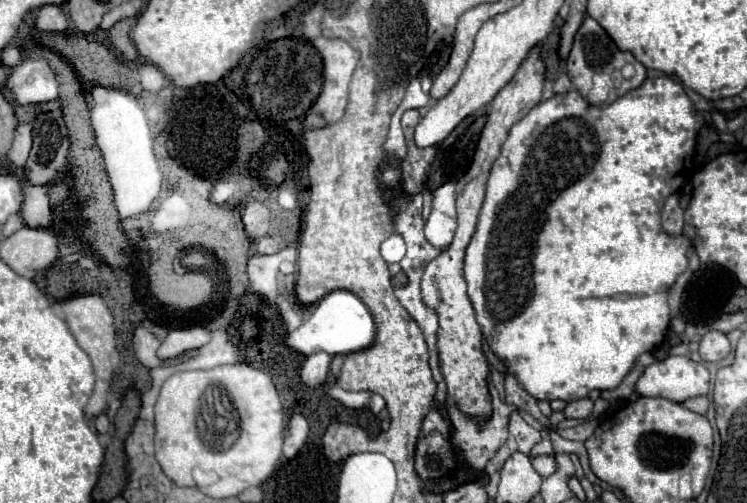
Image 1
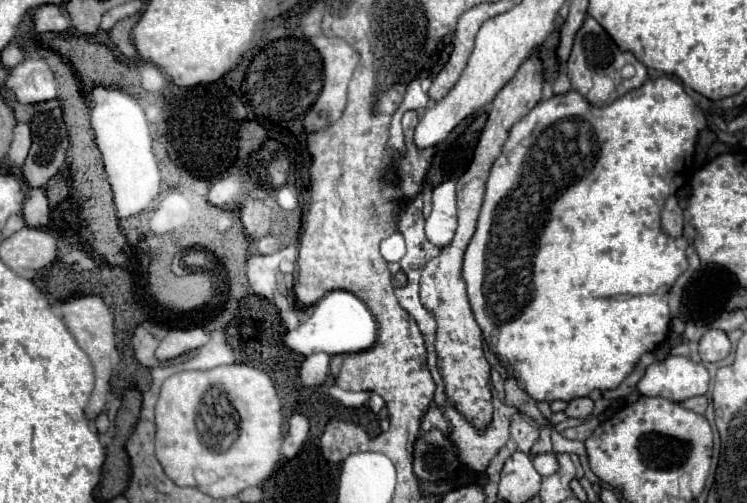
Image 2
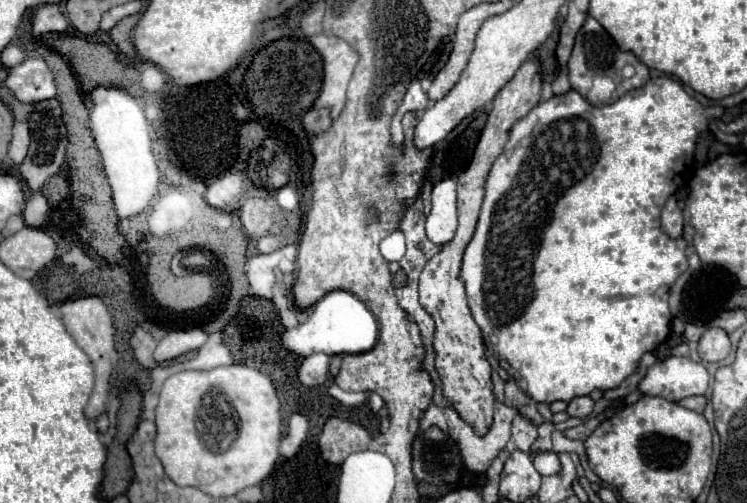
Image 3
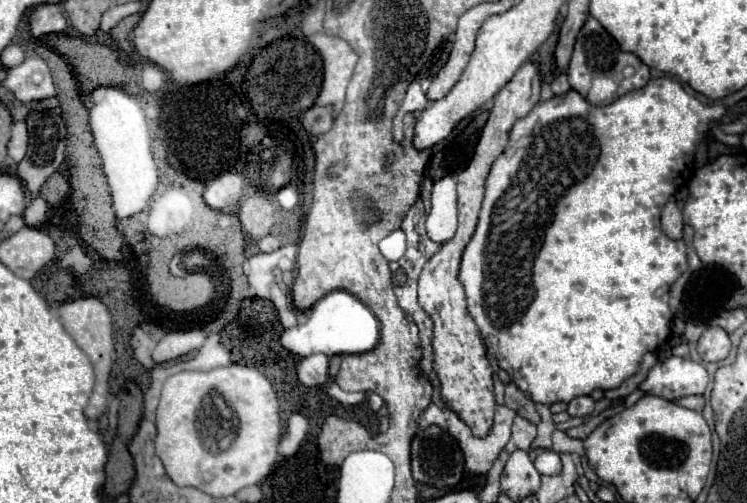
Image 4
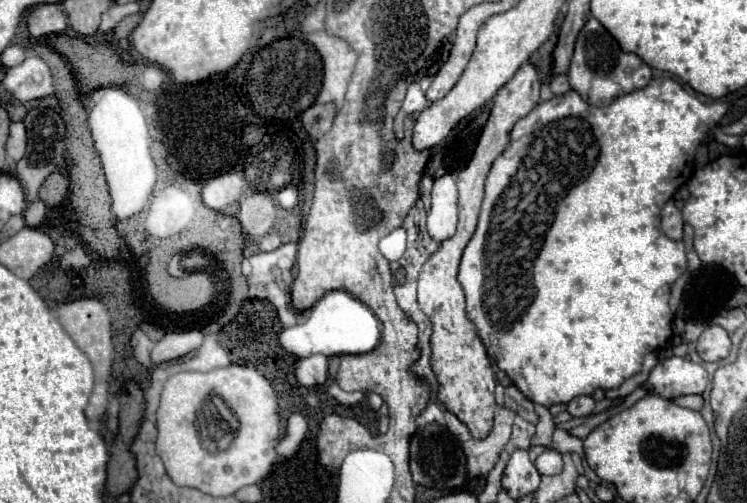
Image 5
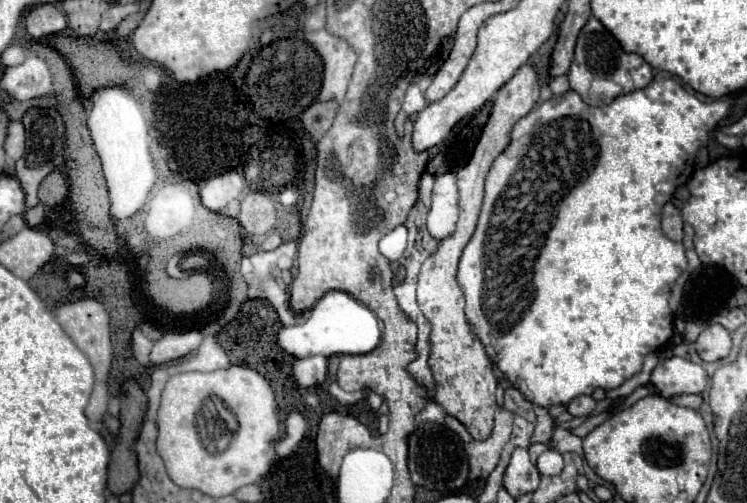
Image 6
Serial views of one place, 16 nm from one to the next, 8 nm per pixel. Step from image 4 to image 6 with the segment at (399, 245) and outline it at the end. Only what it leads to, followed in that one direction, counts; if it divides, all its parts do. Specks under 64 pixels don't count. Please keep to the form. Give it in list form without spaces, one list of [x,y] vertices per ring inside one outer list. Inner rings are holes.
[[[404,224],[396,226],[380,240],[380,252],[388,260],[398,260],[406,248],[406,236],[408,236],[408,228]]]

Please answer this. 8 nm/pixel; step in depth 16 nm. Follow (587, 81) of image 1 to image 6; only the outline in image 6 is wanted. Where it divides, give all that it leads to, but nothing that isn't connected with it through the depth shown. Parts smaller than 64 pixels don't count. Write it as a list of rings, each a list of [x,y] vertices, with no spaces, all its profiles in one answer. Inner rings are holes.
[[[592,16],[586,22],[586,26],[582,28],[580,36],[578,36],[576,54],[574,54],[570,72],[568,72],[568,80],[570,80],[570,88],[574,92],[580,92],[582,100],[586,102],[586,94],[588,94],[590,82],[594,78],[608,78],[608,80],[620,84],[624,92],[634,92],[634,90],[640,90],[640,88],[650,84],[650,80],[652,80],[652,66],[640,54],[624,52],[622,46],[618,44],[618,40],[602,26],[600,20],[596,20]]]

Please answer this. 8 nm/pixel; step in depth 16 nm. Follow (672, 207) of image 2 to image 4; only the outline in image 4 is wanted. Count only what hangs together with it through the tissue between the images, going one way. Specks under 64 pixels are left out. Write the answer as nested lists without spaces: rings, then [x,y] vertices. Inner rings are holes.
[[[670,198],[662,208],[662,230],[672,240],[682,238],[682,212],[678,210],[674,198]]]

